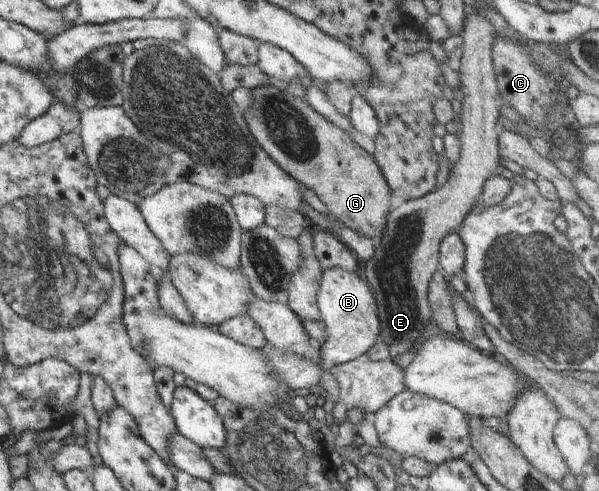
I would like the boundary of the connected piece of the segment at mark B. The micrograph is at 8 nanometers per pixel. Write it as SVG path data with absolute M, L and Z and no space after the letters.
M340 267L323 271L316 299L327 335L320 345L320 366L329 371L334 366L366 355L380 340L377 304L370 288L356 275Z

